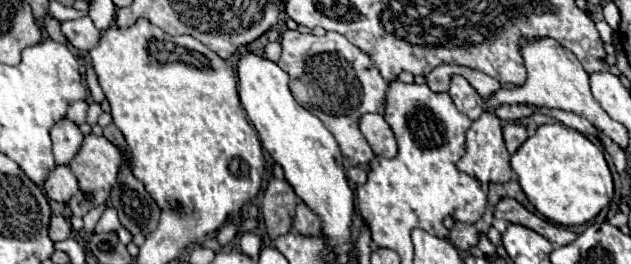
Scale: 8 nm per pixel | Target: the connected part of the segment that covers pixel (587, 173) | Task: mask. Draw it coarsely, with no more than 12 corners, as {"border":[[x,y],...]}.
{"border":[[540,126],[510,160],[534,208],[562,226],[612,200],[604,152]]}

